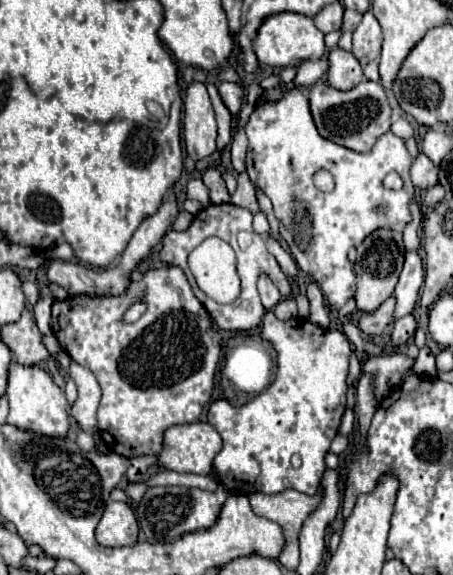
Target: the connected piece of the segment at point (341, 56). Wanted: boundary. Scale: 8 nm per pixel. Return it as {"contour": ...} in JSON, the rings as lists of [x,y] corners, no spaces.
{"contour":[[[334,48],[328,54],[328,84],[336,90],[350,90],[362,80],[362,66],[352,52]]]}

